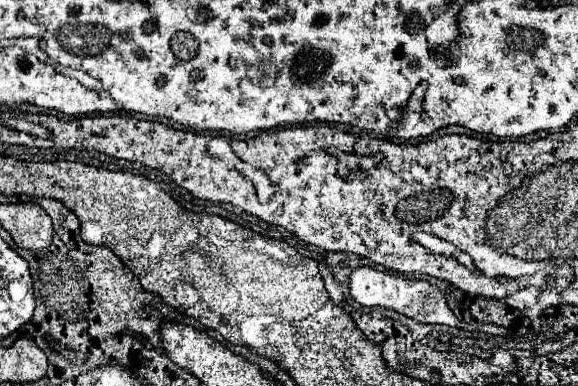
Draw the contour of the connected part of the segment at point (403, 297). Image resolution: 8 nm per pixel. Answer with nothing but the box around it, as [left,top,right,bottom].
[350,267,466,329]

